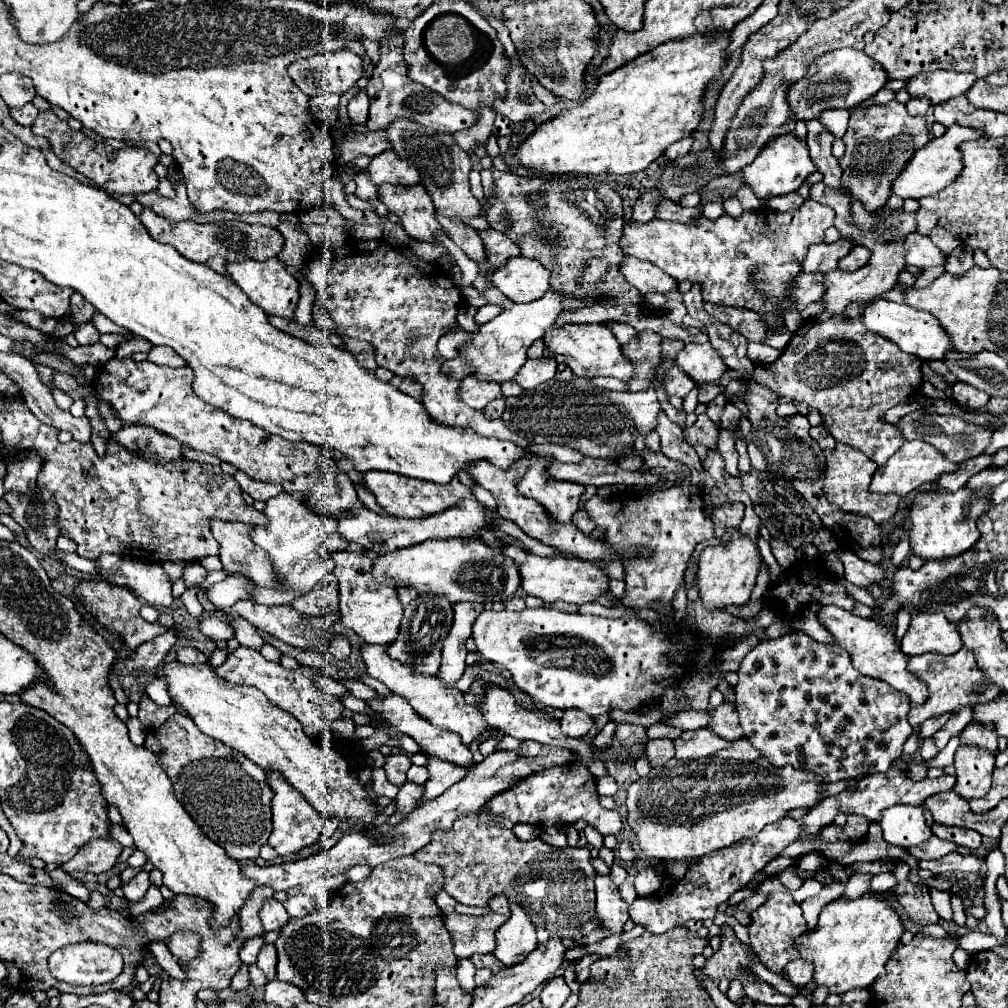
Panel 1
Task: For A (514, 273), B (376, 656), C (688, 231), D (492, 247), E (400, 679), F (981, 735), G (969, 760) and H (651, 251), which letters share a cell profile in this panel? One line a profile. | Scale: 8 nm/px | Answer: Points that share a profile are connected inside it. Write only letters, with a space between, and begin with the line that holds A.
A
B E
C H
D
F
G

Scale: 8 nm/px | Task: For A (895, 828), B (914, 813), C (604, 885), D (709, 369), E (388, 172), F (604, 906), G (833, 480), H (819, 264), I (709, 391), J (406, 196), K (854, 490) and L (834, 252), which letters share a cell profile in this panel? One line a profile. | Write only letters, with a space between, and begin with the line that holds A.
A B
C F
D
E
G K
H L
I
J

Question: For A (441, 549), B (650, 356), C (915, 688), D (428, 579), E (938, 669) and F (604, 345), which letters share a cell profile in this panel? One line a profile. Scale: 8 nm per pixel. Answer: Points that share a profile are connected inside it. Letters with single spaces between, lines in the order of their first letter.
A D
B
C
E
F

